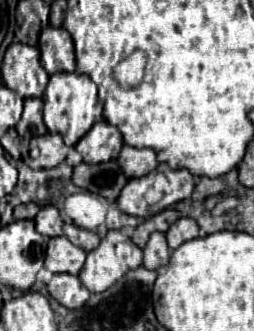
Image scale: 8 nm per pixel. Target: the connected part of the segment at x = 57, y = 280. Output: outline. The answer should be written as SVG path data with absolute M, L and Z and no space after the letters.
M56 273L48 283L48 293L66 309L80 309L90 299L90 291L70 273Z

